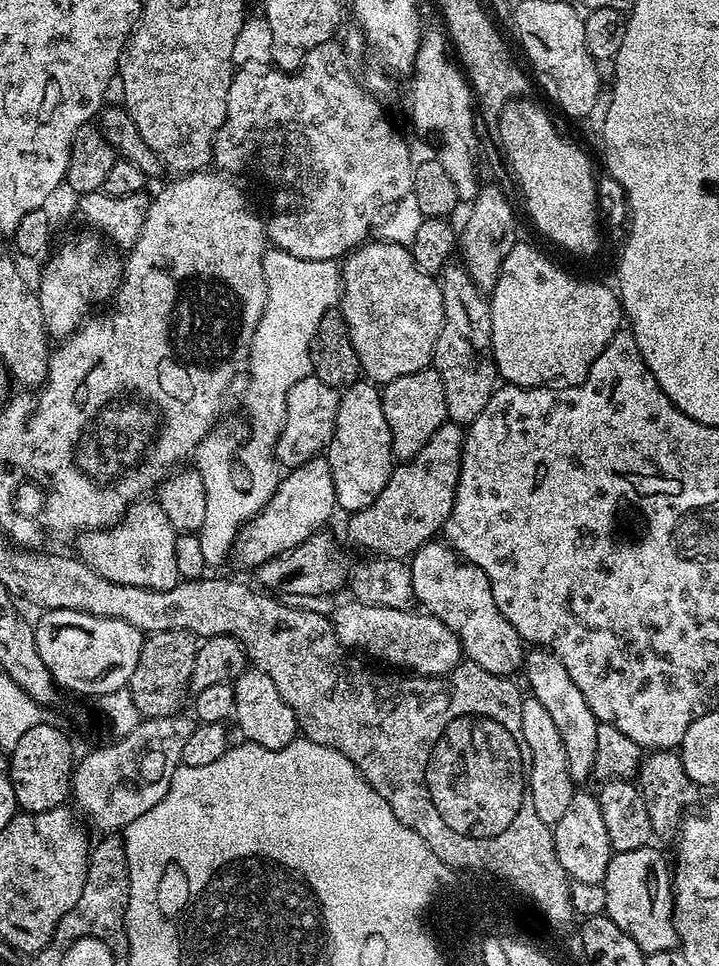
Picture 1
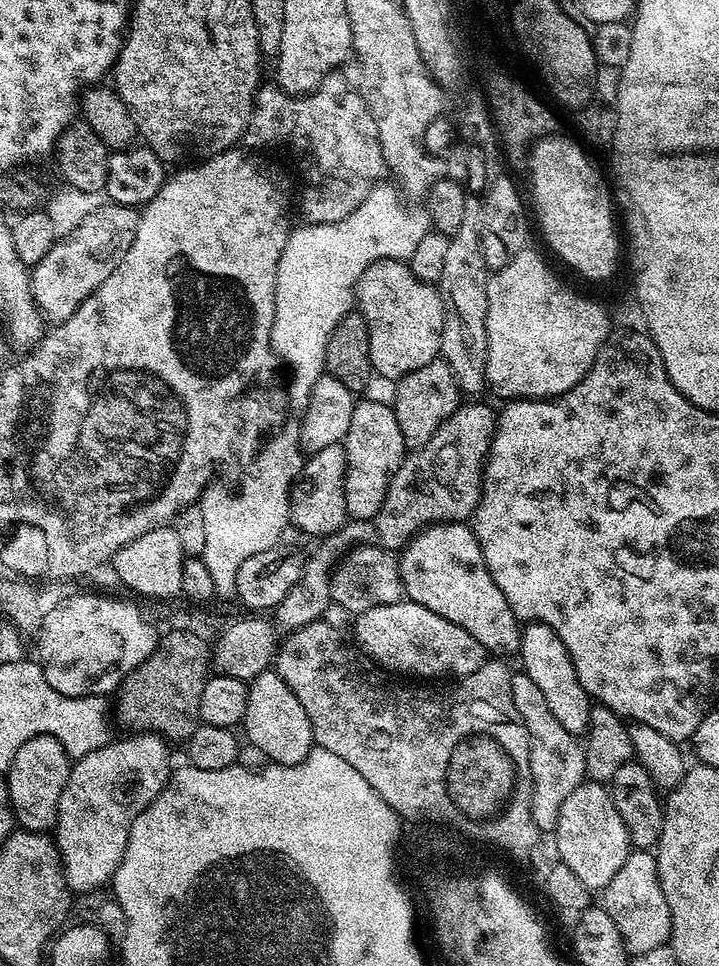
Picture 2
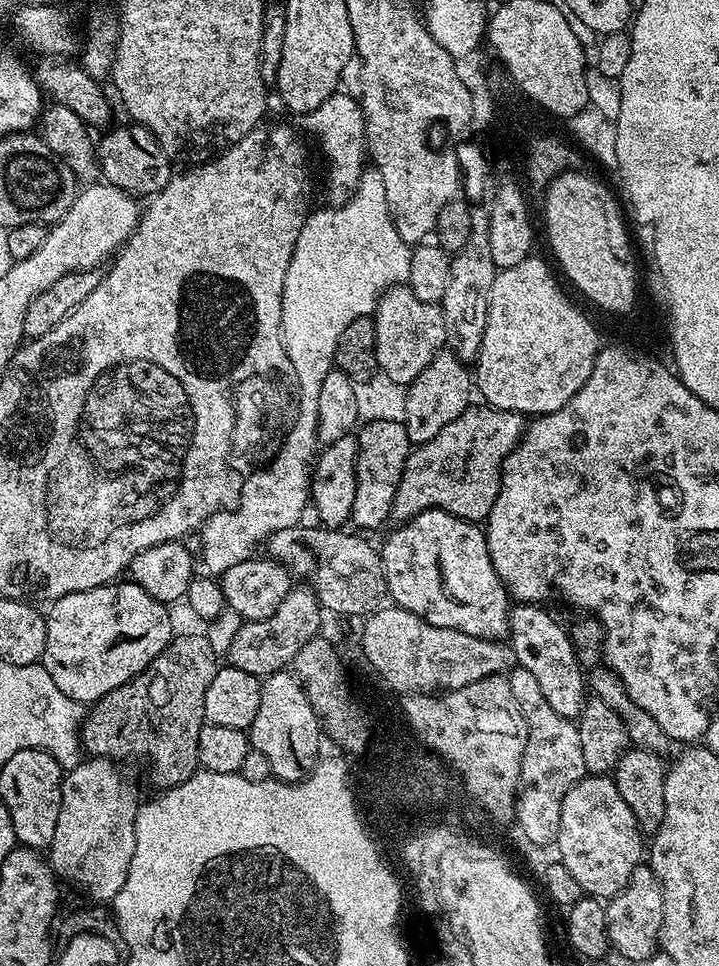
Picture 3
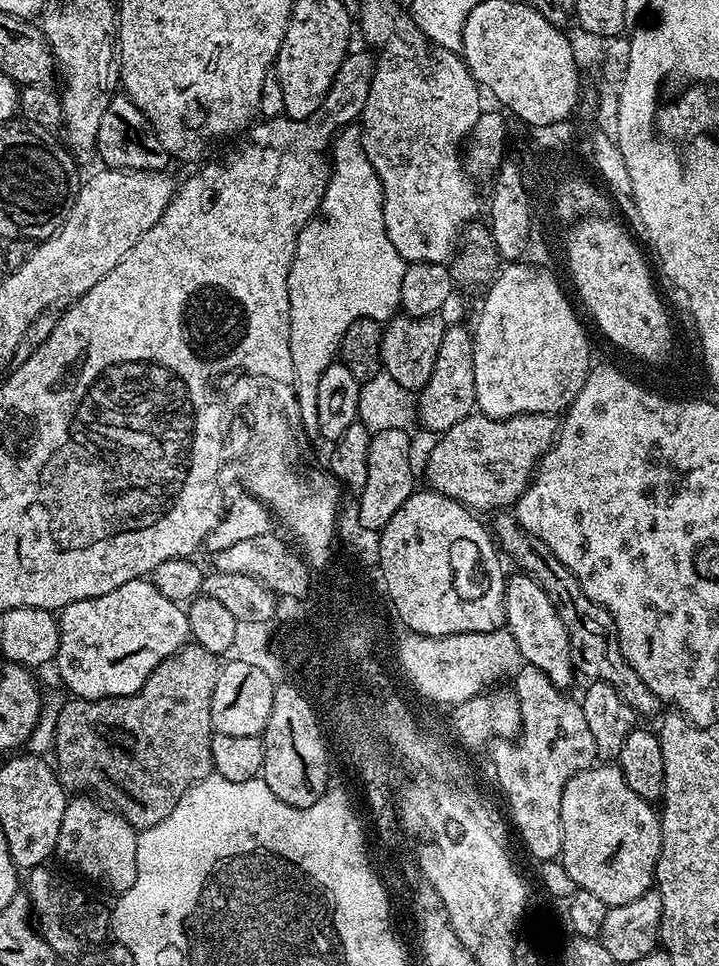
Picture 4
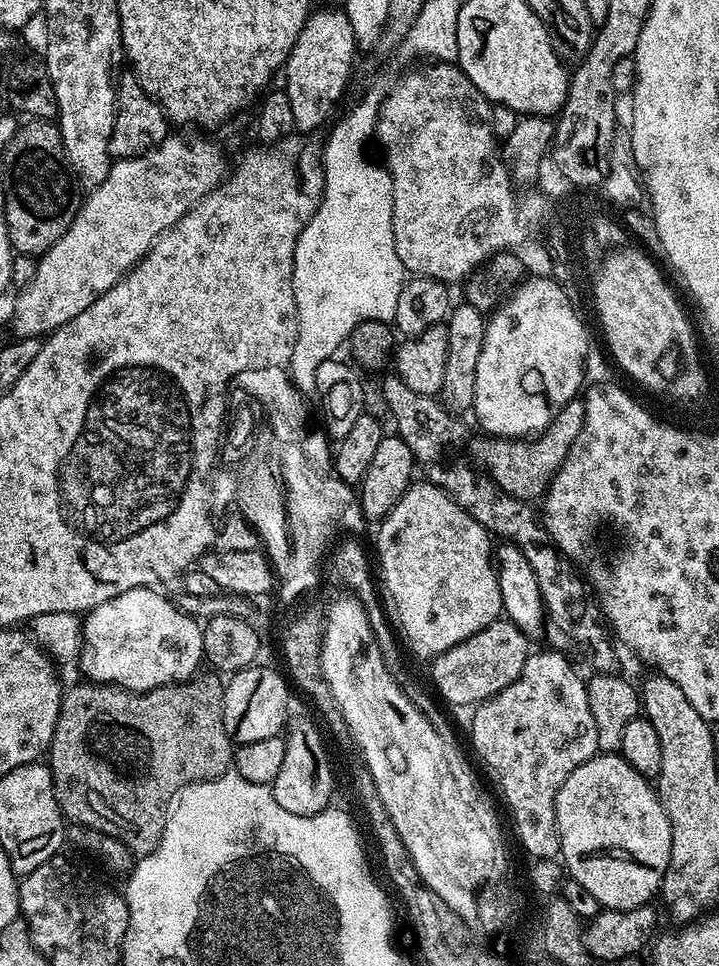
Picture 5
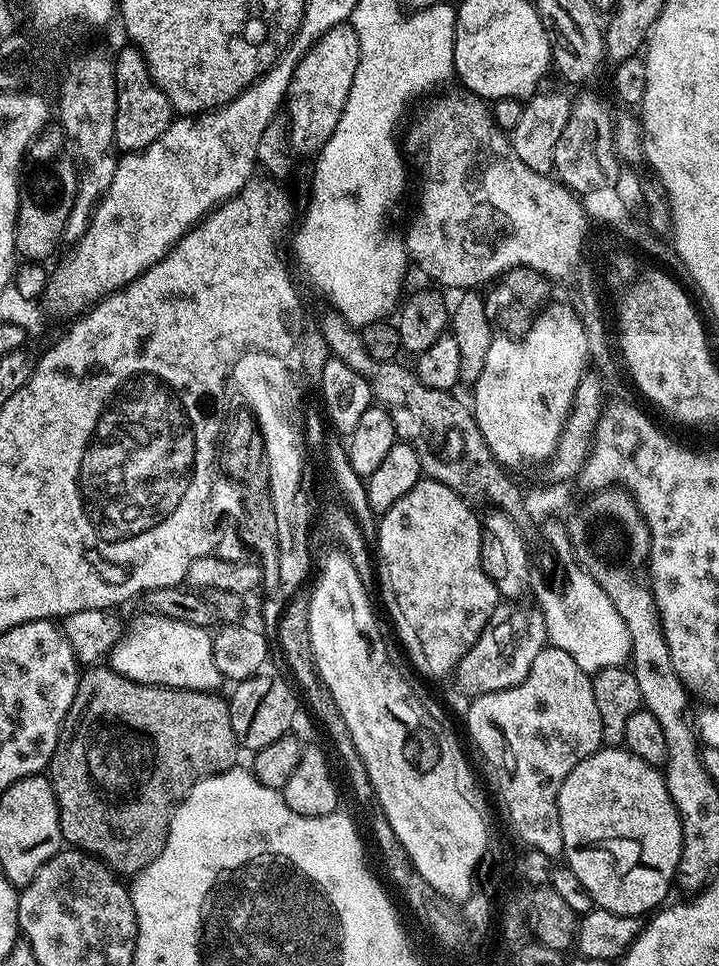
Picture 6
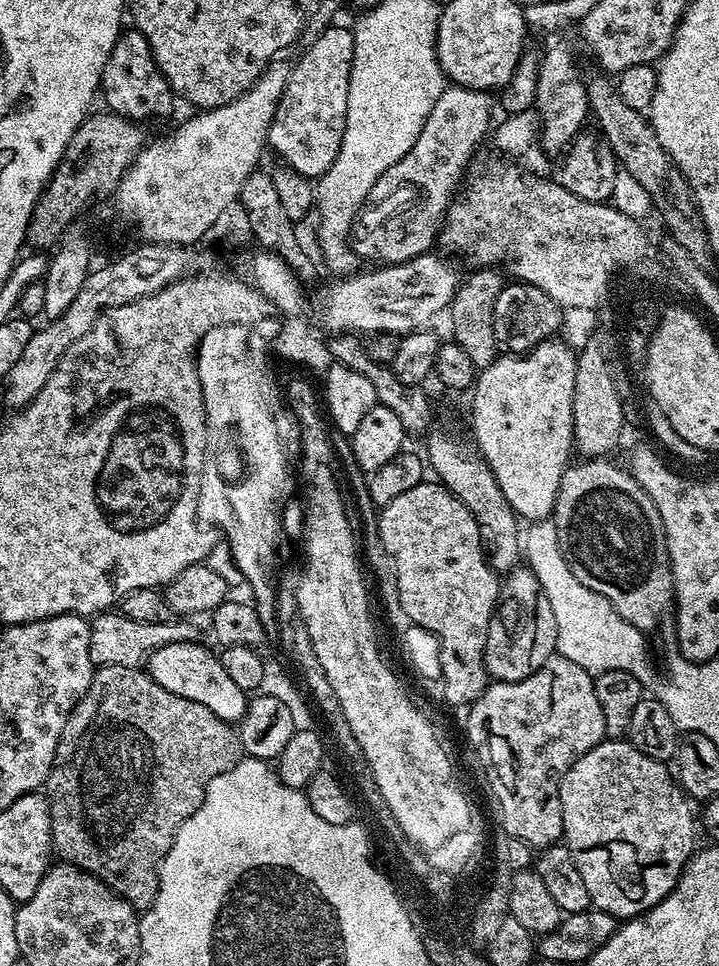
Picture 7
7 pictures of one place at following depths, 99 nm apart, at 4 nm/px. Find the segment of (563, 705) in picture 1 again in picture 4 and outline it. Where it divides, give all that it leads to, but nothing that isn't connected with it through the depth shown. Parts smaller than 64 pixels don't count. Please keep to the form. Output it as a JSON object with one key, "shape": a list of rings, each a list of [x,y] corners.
{"shape":[[[509,575],[504,586],[506,630],[514,638],[514,642],[518,642],[518,650],[525,665],[542,670],[542,674],[546,674],[546,678],[550,678],[554,686],[571,689],[574,669],[566,626],[562,626],[562,618],[554,602],[546,598],[546,590],[542,590],[542,586],[538,586],[532,576],[515,575]]]}

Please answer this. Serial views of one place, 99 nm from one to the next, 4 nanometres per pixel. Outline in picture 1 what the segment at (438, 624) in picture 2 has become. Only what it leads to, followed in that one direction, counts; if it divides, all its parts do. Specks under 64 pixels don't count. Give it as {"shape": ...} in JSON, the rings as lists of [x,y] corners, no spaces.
{"shape":[[[349,603],[330,616],[332,626],[345,648],[355,650],[373,661],[385,660],[388,666],[418,676],[444,676],[462,662],[460,637],[427,612]]]}

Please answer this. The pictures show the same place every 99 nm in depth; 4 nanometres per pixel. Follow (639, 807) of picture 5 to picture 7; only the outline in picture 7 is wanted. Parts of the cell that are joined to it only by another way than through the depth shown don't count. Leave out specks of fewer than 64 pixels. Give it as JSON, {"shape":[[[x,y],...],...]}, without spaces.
{"shape":[[[605,738],[600,741],[598,746],[594,746],[594,750],[582,754],[582,758],[578,758],[578,762],[574,762],[574,766],[570,766],[570,770],[566,770],[560,783],[560,797],[562,798],[562,822],[564,823],[562,840],[568,845],[570,854],[574,858],[574,866],[578,866],[578,874],[582,874],[582,882],[586,882],[586,890],[592,899],[592,907],[617,918],[643,916],[645,912],[649,912],[655,904],[665,900],[676,889],[676,883],[684,875],[686,865],[693,855],[692,839],[696,836],[696,828],[698,832],[698,824],[694,819],[694,812],[692,816],[691,806],[693,807],[693,805],[690,803],[689,797],[680,787],[665,761],[646,758],[646,754],[642,754],[642,750],[629,744],[627,739]]]}

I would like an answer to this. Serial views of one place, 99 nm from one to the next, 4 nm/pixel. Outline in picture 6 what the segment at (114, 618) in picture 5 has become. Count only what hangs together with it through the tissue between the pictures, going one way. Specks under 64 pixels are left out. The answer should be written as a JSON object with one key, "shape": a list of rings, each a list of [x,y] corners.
{"shape":[[[149,615],[145,619],[133,632],[131,629],[112,649],[110,667],[118,674],[139,684],[159,684],[162,688],[185,688],[195,692],[215,693],[219,689],[216,687],[222,684],[222,677],[218,666],[214,666],[213,633],[207,627],[188,625],[186,622],[174,621],[162,616]]]}

